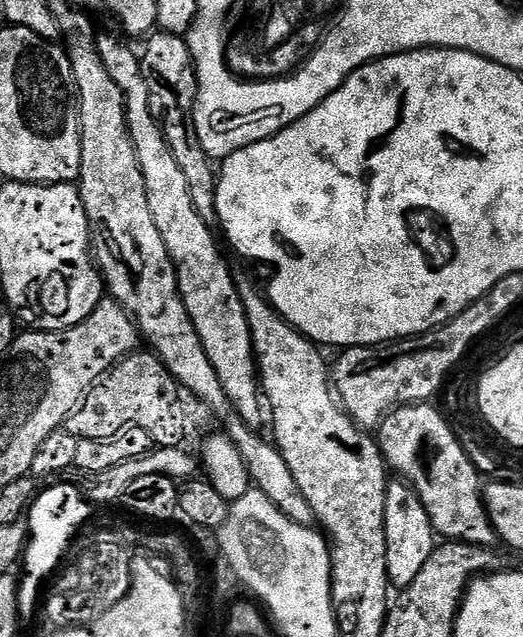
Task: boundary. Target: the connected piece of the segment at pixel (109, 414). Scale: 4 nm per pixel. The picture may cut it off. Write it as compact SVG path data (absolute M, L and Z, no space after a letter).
M147 353L128 355L88 389L83 402L68 417L66 429L70 436L86 440L110 440L110 436L118 436L118 432L126 432L126 428L142 428L150 432L157 447L185 445L188 414L184 411L182 387L164 367L161 358L157 358L155 353Z

